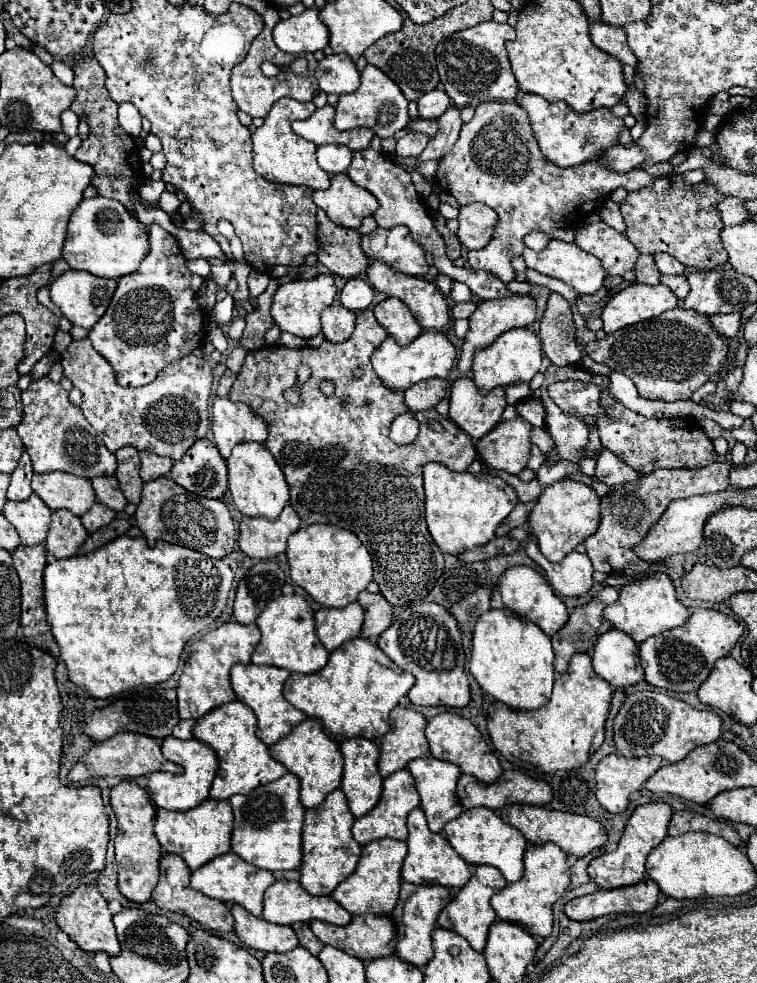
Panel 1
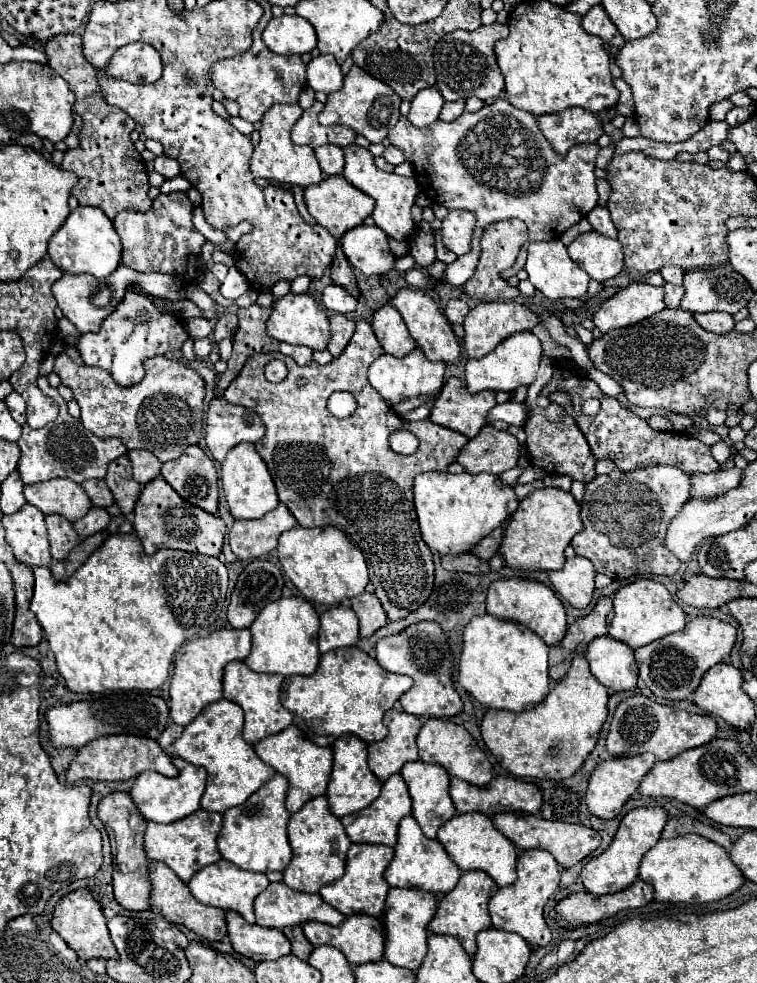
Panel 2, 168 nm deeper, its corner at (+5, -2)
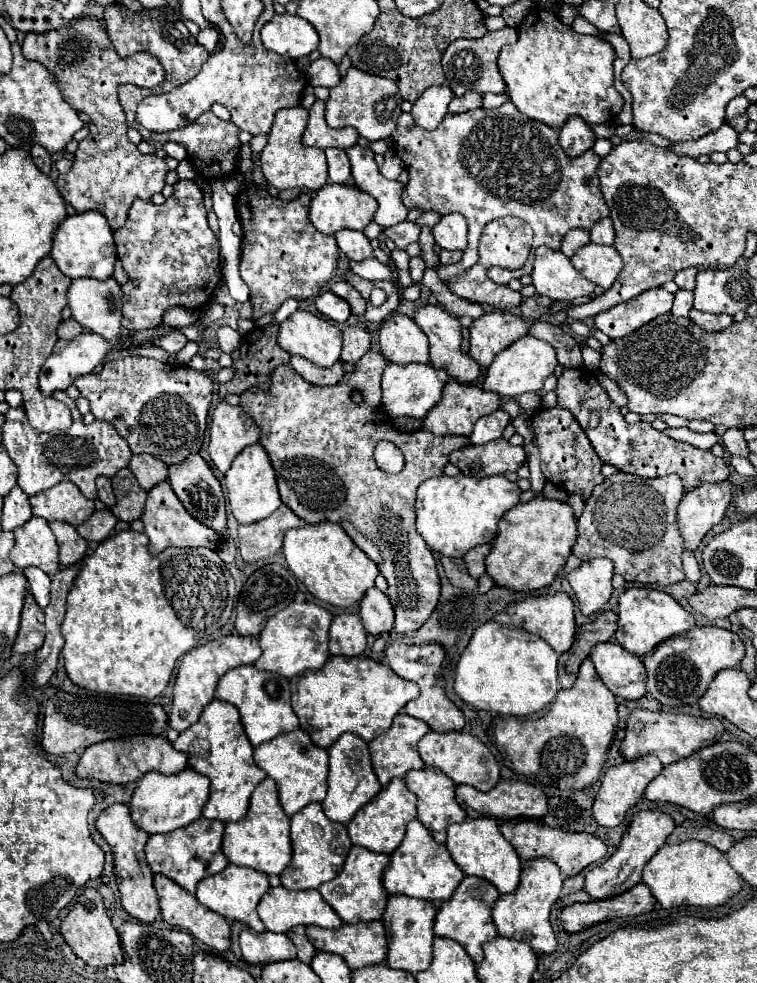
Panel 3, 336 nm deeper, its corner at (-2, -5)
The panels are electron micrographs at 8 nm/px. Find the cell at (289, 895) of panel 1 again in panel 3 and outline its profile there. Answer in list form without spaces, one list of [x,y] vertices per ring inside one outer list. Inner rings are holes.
[[[282,885],[268,889],[268,893],[258,903],[258,915],[266,929],[274,933],[286,933],[296,925],[318,925],[326,929],[338,929],[342,925],[340,917],[334,913],[332,907],[326,905],[318,891],[290,891]]]

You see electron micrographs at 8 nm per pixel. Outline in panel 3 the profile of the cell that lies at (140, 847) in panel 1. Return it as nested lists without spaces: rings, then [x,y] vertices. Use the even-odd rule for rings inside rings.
[[[122,803],[110,805],[106,811],[102,811],[100,817],[96,819],[96,829],[106,839],[106,843],[112,845],[114,871],[116,871],[116,881],[118,881],[118,889],[120,889],[122,907],[136,921],[152,923],[160,913],[160,907],[158,907],[158,897],[156,897],[154,885],[152,885],[152,871],[150,871],[150,867],[144,859],[144,845],[146,845],[150,835],[140,831],[132,823],[130,809],[128,809],[128,805],[122,805]]]

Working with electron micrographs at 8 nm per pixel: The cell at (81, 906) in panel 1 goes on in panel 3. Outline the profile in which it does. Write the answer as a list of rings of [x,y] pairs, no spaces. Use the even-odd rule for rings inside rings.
[[[84,891],[84,897],[78,897],[78,905],[74,905],[74,909],[70,909],[66,919],[62,921],[60,933],[66,939],[66,943],[72,947],[76,957],[86,961],[90,967],[120,965],[120,961],[124,961],[120,937],[116,929],[112,927],[110,917],[106,915],[106,907],[98,891]]]

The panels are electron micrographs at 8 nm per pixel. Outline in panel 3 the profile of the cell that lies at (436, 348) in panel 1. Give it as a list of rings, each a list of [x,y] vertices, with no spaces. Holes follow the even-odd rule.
[[[388,363],[382,375],[382,407],[384,411],[394,417],[414,417],[422,419],[440,399],[442,399],[442,387],[446,385],[448,375],[444,369],[434,369],[432,365],[396,365]]]

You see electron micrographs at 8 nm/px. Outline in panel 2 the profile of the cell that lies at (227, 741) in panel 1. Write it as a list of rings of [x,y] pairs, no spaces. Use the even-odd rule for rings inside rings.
[[[221,698],[209,704],[191,724],[187,724],[181,738],[171,746],[173,756],[181,756],[207,770],[207,788],[201,798],[203,810],[223,814],[227,808],[245,802],[275,774],[275,770],[255,754],[253,746],[243,740],[243,718],[241,706]]]

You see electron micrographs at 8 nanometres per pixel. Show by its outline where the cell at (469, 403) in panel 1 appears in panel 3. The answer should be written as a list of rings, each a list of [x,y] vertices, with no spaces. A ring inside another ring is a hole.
[[[448,381],[442,389],[442,399],[424,417],[424,427],[428,431],[432,431],[434,435],[466,435],[468,437],[472,433],[474,423],[480,417],[490,415],[496,409],[500,409],[500,395],[498,393],[490,393],[490,391],[484,391],[474,385],[462,385],[456,381]]]

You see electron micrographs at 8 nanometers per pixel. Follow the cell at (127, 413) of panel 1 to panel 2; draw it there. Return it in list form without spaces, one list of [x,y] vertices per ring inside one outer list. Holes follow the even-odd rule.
[[[67,352],[57,354],[55,372],[73,390],[81,408],[81,424],[99,438],[121,438],[127,450],[145,448],[161,462],[175,460],[189,444],[197,444],[203,430],[203,378],[185,362],[157,356],[145,360],[145,378],[129,388],[115,384],[111,374],[73,362]]]

